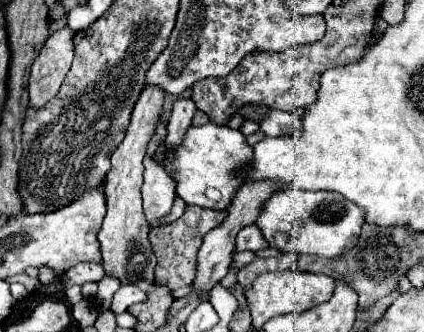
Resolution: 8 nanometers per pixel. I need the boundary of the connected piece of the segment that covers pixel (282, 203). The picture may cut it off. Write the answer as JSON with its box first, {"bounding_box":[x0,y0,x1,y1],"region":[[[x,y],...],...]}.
{"bounding_box":[255,190,363,258],"region":[[[277,190],[265,202],[255,224],[271,248],[277,248],[281,252],[337,258],[357,244],[363,222],[363,210],[355,208],[353,202],[337,192]]]}

